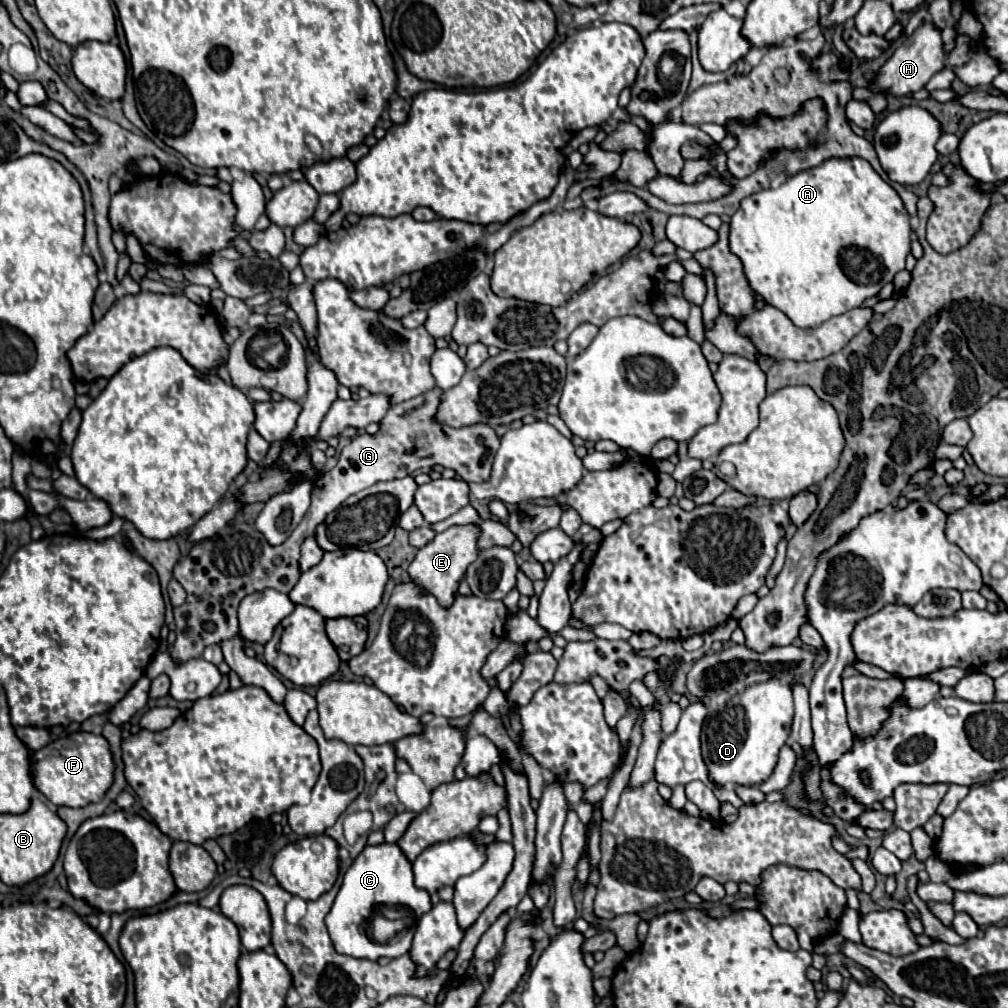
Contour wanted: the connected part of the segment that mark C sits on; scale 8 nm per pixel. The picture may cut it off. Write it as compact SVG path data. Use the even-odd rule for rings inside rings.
M383 842L377 846L365 846L363 852L353 860L351 868L343 878L343 886L335 896L333 908L325 918L325 924L333 940L333 946L339 954L347 954L353 958L367 958L367 960L377 960L381 956L397 958L409 952L413 942L413 932L417 928L417 920L425 912L429 912L431 906L433 904L429 892L413 884L413 866L407 860L407 856L401 852L397 844ZM369 910L371 910L371 918L375 914L381 914L383 918L389 920L397 920L403 916L407 918L407 928L401 930L393 940L379 944L371 938Z

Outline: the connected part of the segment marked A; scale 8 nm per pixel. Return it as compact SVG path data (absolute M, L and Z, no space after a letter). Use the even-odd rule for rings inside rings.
M829 158L823 164L809 168L809 170L801 170L795 176L787 178L783 184L779 186L771 186L767 190L759 190L747 198L741 200L739 210L735 212L733 220L731 220L731 232L729 232L729 248L731 252L741 260L743 264L743 272L745 278L749 282L749 286L761 294L765 298L767 304L779 308L783 314L787 314L787 318L799 326L799 328L813 328L823 324L825 320L845 314L857 306L861 306L867 298L877 296L879 290L887 284L893 282L895 274L905 270L905 258L911 254L911 224L909 224L909 214L905 210L903 200L899 198L899 194L871 168L871 164L863 158Z

